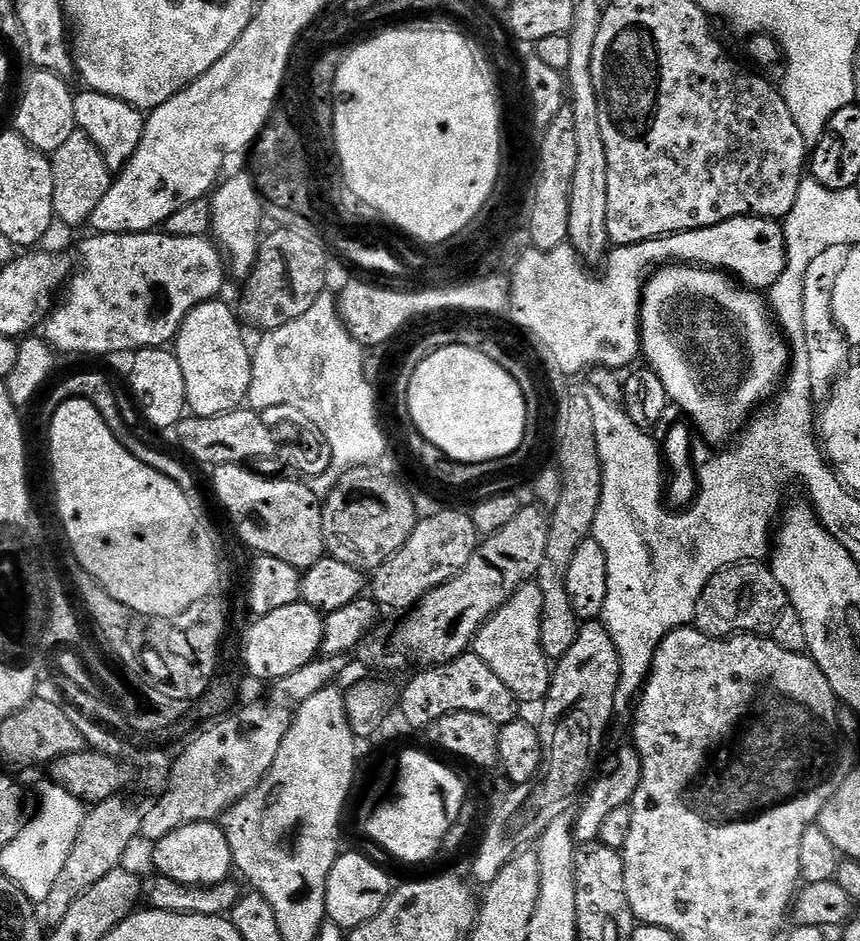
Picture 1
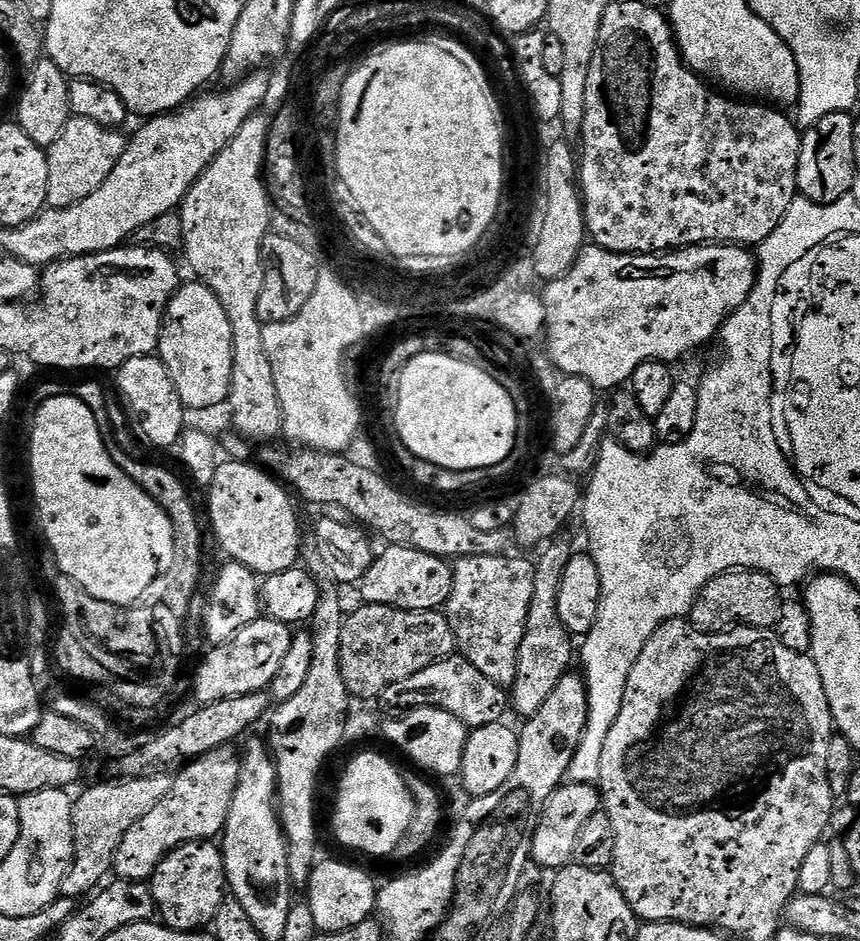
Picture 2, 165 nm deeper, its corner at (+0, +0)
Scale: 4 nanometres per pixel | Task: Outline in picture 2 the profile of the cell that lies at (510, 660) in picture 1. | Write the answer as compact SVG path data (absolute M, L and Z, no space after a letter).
M512 555L459 557L454 564L452 595L446 603L463 659L505 690L516 683L518 650L526 634L536 573L531 559L519 560Z

